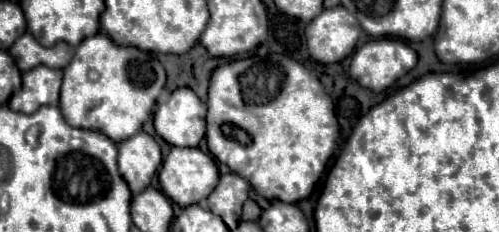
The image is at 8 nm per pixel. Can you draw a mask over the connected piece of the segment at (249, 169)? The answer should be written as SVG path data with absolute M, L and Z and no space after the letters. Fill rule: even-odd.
M273 53L265 57L253 55L217 67L209 83L205 120L207 147L217 161L227 165L233 173L243 175L261 197L279 199L283 203L297 203L313 193L313 187L323 175L339 137L333 101L325 93L321 81L299 61ZM229 125L233 125L233 129L243 129L251 141L235 141L235 137L227 137L223 129Z

